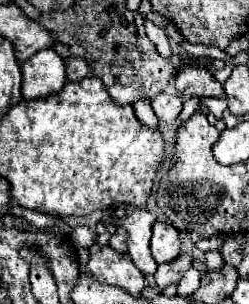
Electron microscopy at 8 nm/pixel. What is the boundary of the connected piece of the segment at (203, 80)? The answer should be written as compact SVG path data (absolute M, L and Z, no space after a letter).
M181 66L175 78L175 88L181 96L225 98L223 86L203 66Z

